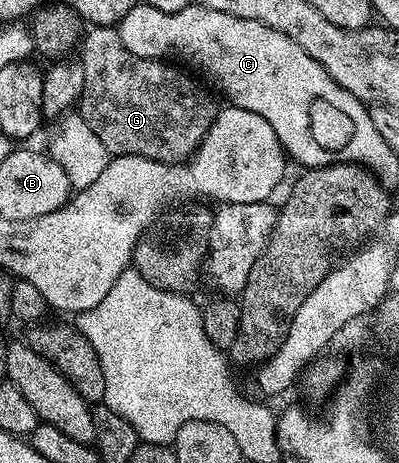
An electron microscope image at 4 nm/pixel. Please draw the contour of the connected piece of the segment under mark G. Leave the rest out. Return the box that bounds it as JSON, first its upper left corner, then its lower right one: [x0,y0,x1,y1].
[78,25,218,163]

